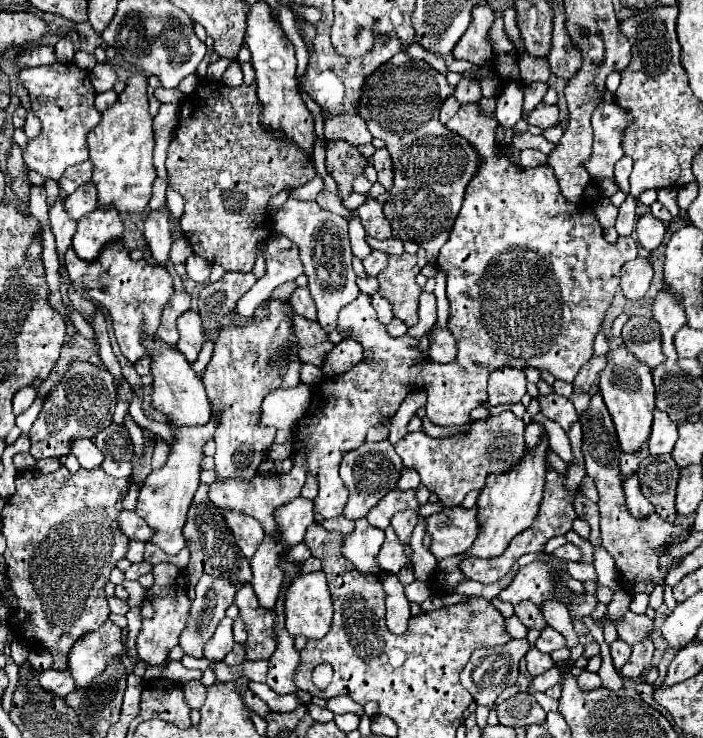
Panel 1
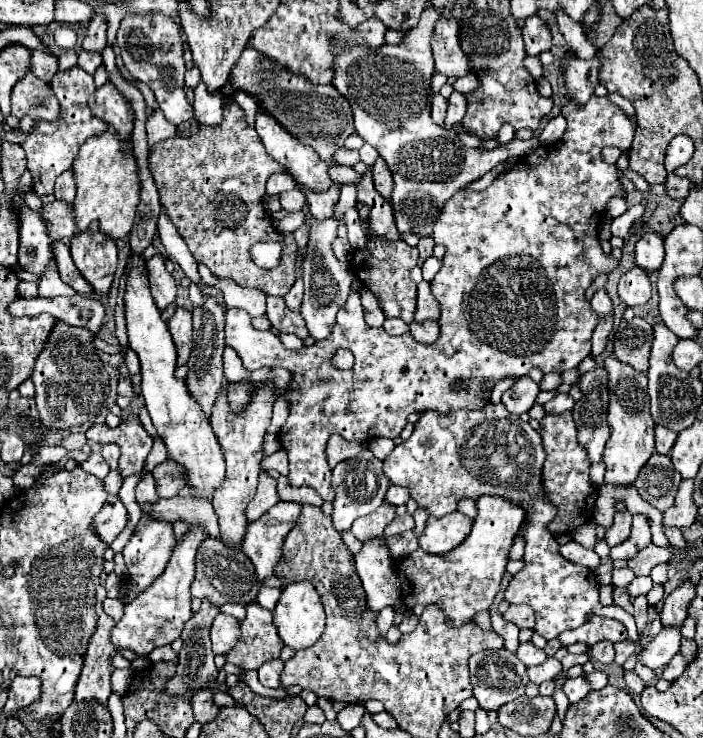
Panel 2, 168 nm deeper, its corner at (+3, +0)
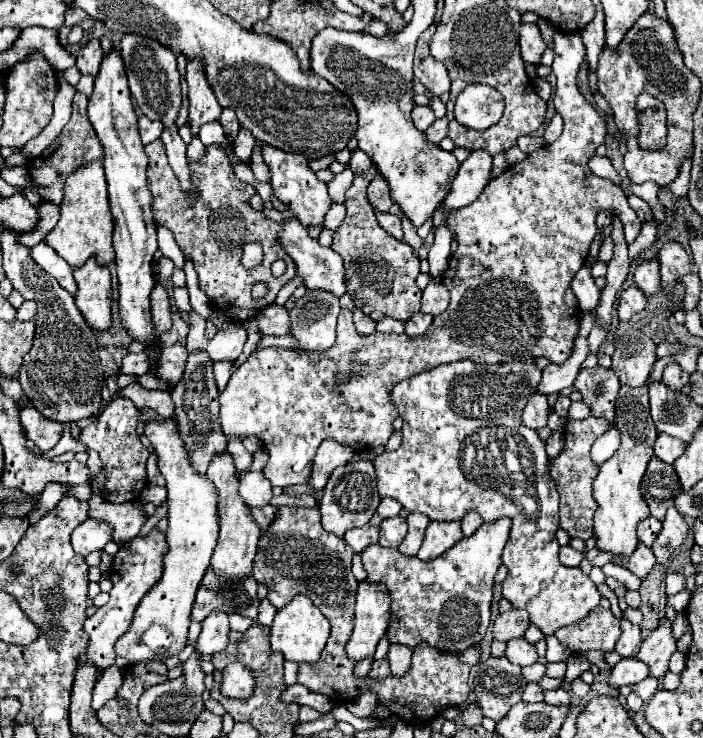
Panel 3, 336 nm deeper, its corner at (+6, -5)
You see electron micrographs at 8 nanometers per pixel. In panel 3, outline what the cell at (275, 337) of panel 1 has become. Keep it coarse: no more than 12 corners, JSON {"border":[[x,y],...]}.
{"border":[[229,452],[207,476],[219,490],[219,542],[211,568],[227,580],[251,576],[261,530],[239,496]]}

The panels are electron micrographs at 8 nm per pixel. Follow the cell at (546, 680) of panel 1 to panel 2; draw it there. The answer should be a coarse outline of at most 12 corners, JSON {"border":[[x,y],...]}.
{"border":[[548,657],[536,667],[528,667],[528,677],[536,685],[556,679],[560,661]]}

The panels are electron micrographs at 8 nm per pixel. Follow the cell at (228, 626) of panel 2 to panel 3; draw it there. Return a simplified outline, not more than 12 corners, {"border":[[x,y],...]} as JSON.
{"border":[[211,612],[203,622],[197,648],[203,656],[229,646],[229,620]]}

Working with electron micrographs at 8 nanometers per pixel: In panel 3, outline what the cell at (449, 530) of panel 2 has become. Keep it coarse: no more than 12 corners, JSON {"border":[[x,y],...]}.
{"border":[[461,520],[431,522],[417,554],[433,560],[463,538]]}

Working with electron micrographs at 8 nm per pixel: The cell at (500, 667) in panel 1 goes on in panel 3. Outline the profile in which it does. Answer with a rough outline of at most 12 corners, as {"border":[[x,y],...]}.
{"border":[[487,658],[473,680],[483,716],[501,720],[527,682],[507,658]]}

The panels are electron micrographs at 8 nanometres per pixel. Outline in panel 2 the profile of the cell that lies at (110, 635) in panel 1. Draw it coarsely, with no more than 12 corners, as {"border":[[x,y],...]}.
{"border":[[96,603],[74,701],[106,705],[110,697],[114,619]]}

